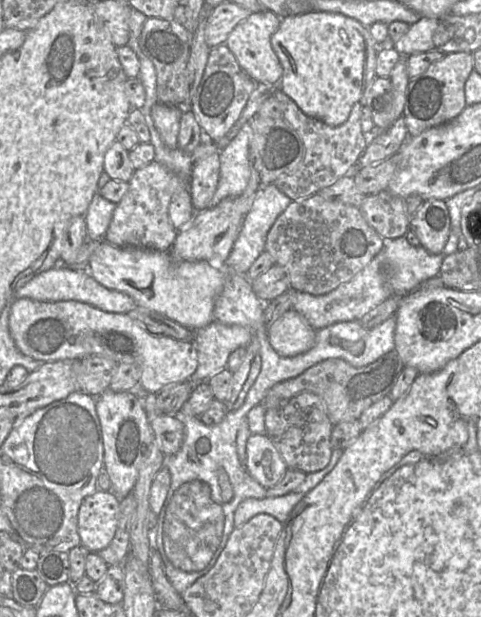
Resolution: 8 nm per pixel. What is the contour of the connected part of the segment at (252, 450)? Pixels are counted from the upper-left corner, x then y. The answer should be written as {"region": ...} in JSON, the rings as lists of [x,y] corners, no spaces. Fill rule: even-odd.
{"region":[[[254,433],[247,440],[244,467],[266,489],[276,485],[289,469],[272,440]]]}

